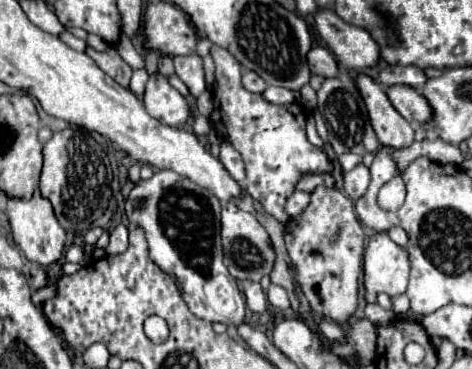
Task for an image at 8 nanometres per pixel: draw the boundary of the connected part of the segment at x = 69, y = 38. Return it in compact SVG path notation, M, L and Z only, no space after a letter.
M63 31L61 35L59 35L71 49L75 49L75 51L85 51L87 49L87 43L83 41L83 39L77 39L77 37L73 37L69 31Z

